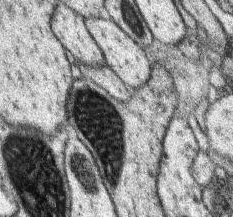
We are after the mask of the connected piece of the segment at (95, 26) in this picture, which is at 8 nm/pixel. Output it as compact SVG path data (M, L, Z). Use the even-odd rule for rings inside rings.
M85 18L90 35L102 50L105 64L125 85L135 90L152 76L151 63L142 46L130 39L116 23L103 18Z

